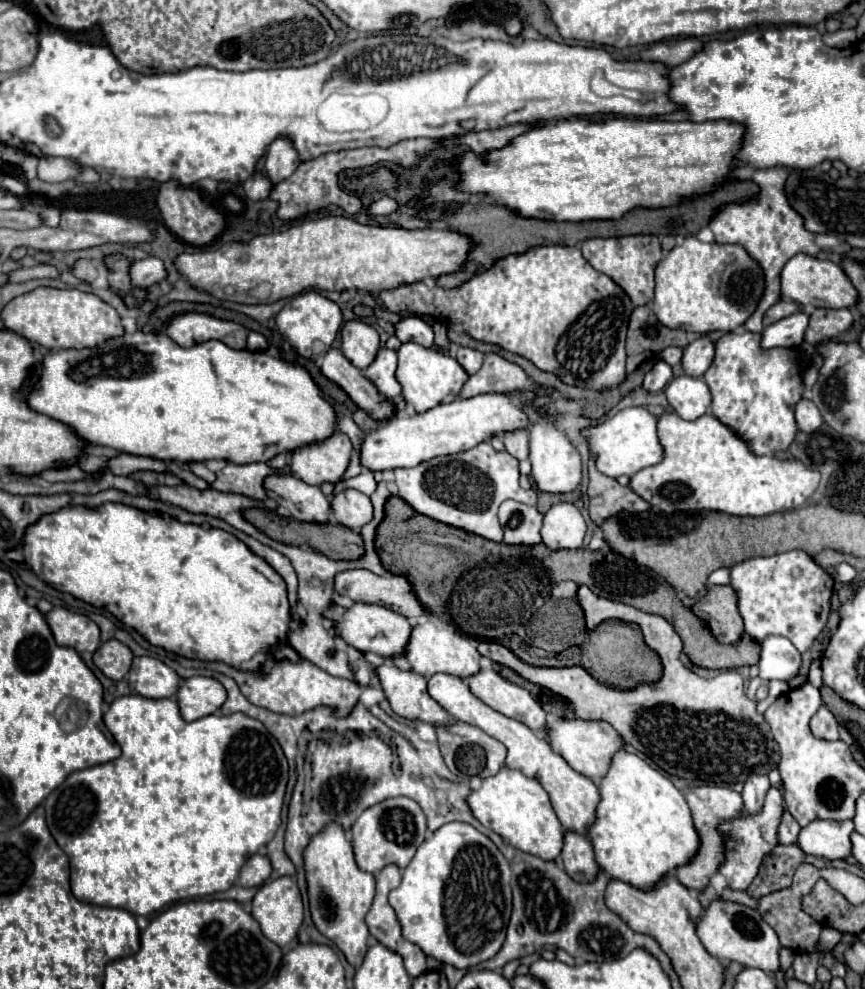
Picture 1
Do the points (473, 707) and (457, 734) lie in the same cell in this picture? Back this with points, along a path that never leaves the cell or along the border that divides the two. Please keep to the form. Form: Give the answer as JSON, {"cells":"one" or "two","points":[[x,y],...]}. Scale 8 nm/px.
{"cells":"two","points":[[458,721],[466,722],[466,725],[476,726],[478,729],[483,730],[485,734],[502,742],[508,750],[506,767]]}

